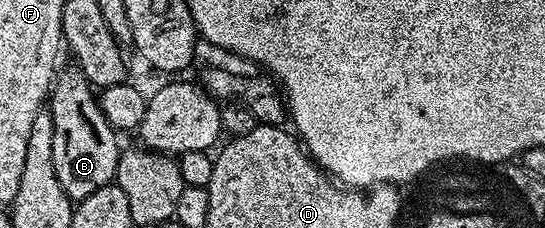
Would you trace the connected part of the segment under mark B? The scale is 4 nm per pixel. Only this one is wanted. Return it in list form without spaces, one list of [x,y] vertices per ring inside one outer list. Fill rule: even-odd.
[[[69,67],[55,78],[47,102],[47,112],[52,115],[54,123],[54,175],[58,183],[62,183],[62,191],[66,191],[68,200],[75,203],[86,199],[86,195],[94,195],[98,187],[106,187],[116,180],[116,168],[122,152],[122,145],[116,142],[117,130],[106,119],[98,100],[97,90],[86,79],[82,70]]]

